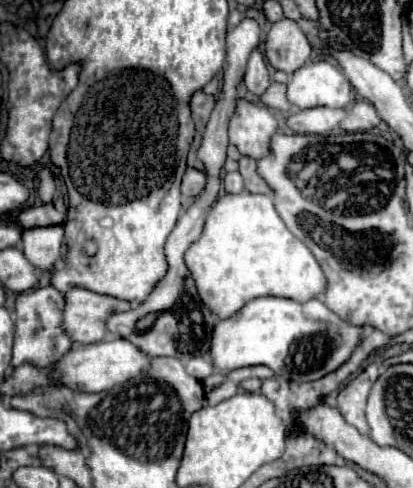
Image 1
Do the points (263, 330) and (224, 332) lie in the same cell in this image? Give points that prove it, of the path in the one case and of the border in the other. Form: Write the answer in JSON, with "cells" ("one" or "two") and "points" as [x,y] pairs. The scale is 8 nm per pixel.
{"cells":"one","points":[[244,332]]}

